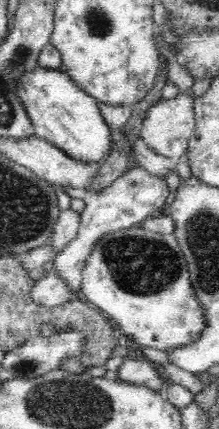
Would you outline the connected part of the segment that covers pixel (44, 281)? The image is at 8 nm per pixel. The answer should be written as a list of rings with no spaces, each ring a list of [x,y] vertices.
[[[52,267],[37,280],[32,292],[34,301],[46,306],[60,305],[79,296],[79,292],[69,285],[67,279]]]

